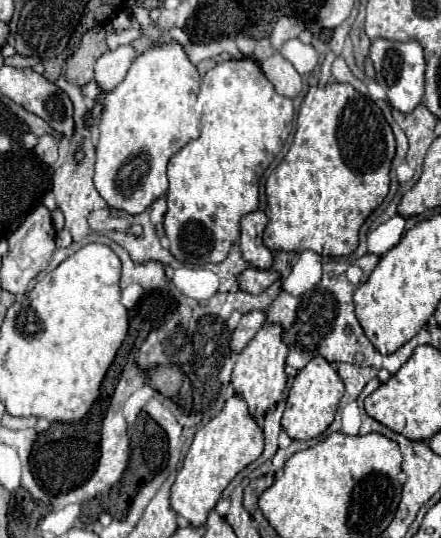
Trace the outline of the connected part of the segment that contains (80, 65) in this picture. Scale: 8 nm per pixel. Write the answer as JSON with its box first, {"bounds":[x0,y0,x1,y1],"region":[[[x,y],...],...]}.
{"bounds":[65,25,107,87],"region":[[[97,25],[85,33],[79,49],[67,59],[65,79],[79,87],[93,81],[93,65],[105,51],[107,51],[105,33],[103,27]]]}

